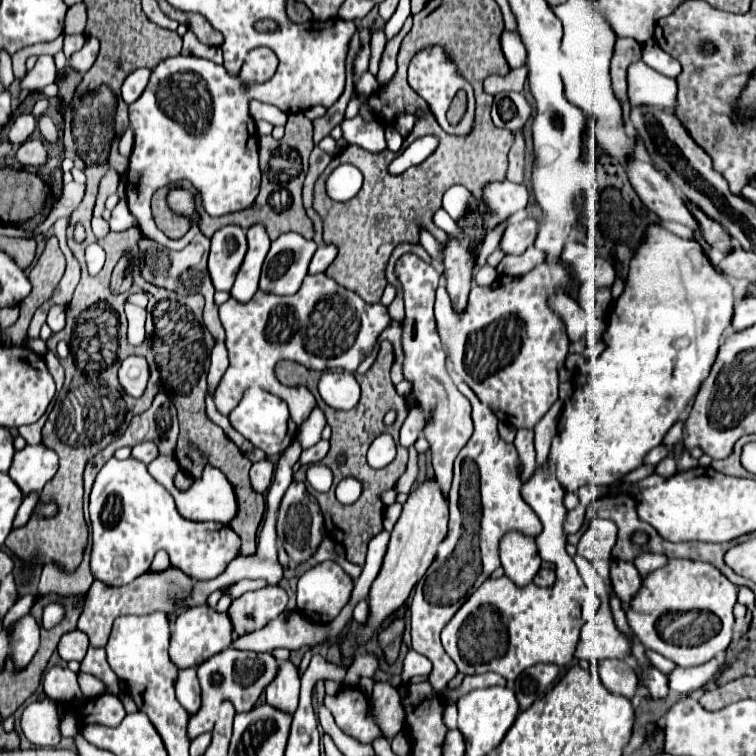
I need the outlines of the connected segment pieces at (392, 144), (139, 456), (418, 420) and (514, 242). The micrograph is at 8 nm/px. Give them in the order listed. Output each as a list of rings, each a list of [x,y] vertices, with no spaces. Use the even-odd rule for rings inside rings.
[[[387,125],[385,127],[385,138],[387,141],[387,148],[395,153],[397,153],[403,142],[402,136],[395,130],[395,127],[392,125]]]
[[[143,442],[131,450],[131,456],[143,464],[149,464],[151,460],[155,460],[159,456],[159,450],[157,450],[155,442]]]
[[[411,408],[411,412],[407,414],[407,418],[399,430],[399,444],[405,448],[413,446],[413,442],[421,434],[425,422],[427,422],[427,414],[423,414],[419,408]]]
[[[533,218],[509,224],[501,236],[501,250],[505,254],[523,254],[535,240],[535,230],[537,222]]]

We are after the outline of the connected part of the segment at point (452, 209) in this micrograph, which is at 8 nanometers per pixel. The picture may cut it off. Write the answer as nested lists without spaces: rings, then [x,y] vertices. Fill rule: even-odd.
[[[451,186],[442,198],[442,208],[447,210],[447,214],[453,220],[459,220],[467,212],[471,202],[473,202],[473,194],[467,192],[465,186]]]

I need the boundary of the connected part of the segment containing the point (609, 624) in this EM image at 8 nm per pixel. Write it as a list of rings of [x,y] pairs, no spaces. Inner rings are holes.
[[[605,600],[601,612],[591,618],[579,636],[579,644],[575,648],[575,658],[585,660],[603,660],[603,658],[627,658],[631,652],[631,642],[623,636],[609,612],[609,602]]]

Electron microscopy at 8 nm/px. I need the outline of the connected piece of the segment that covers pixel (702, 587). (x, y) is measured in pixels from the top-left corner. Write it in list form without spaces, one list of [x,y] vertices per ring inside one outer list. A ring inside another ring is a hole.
[[[669,558],[665,566],[641,578],[641,588],[629,602],[625,614],[629,628],[645,648],[669,658],[675,666],[691,668],[727,650],[733,636],[735,602],[737,586],[713,564],[703,560]]]

